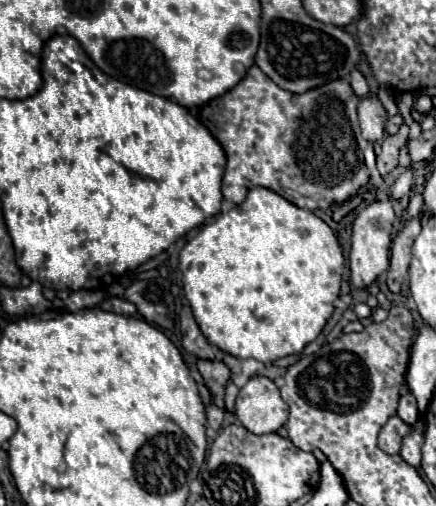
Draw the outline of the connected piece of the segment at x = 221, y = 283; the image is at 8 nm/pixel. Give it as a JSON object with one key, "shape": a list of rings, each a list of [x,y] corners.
{"shape":[[[255,187],[241,205],[201,227],[183,247],[179,269],[183,273],[185,297],[209,343],[237,359],[253,357],[261,363],[269,363],[301,353],[303,347],[323,331],[335,309],[333,299],[339,297],[345,257],[333,229],[323,219],[309,209],[299,209],[271,189]]]}

